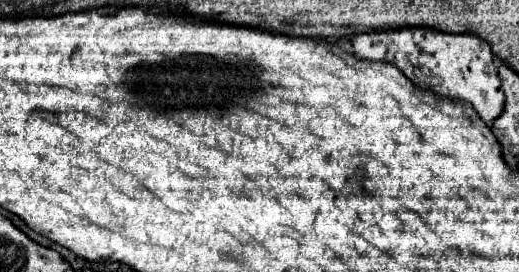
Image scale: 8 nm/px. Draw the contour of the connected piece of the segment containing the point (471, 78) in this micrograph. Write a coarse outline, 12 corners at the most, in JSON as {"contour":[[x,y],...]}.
{"contour":[[429,27],[351,35],[419,89],[471,103],[485,123],[503,95],[489,43]]}

